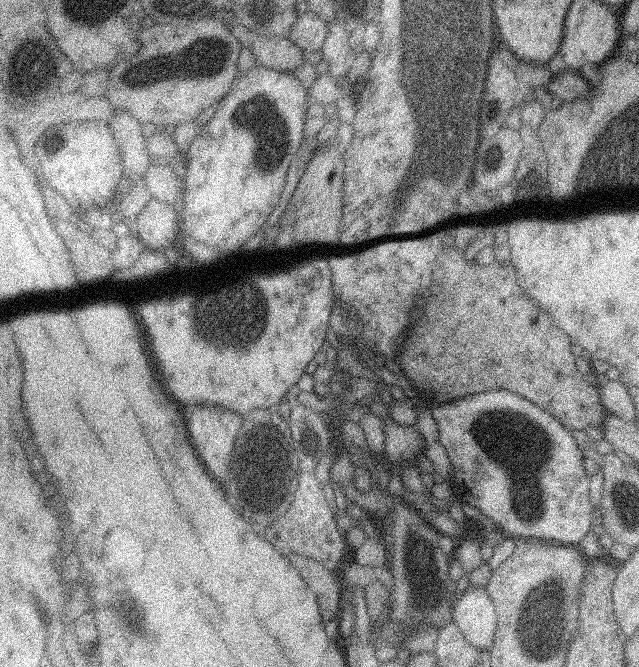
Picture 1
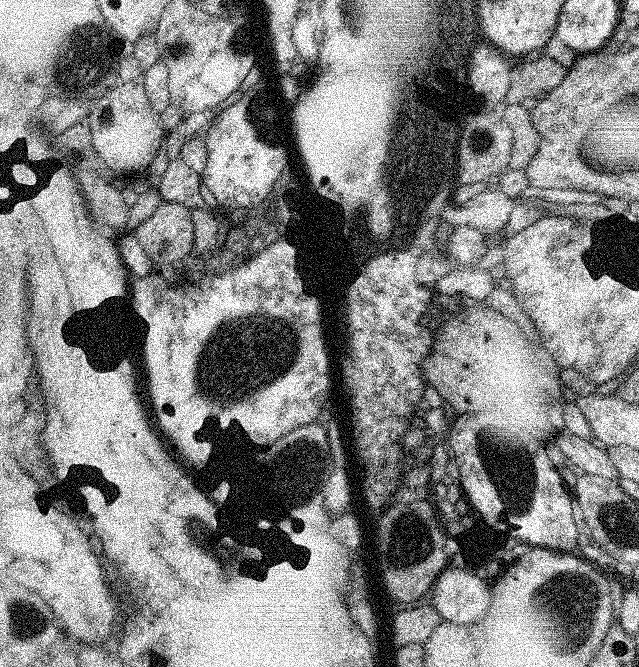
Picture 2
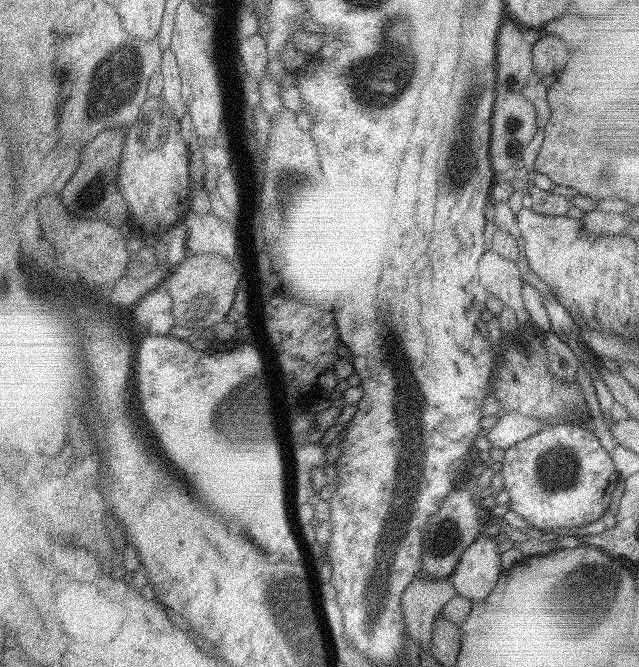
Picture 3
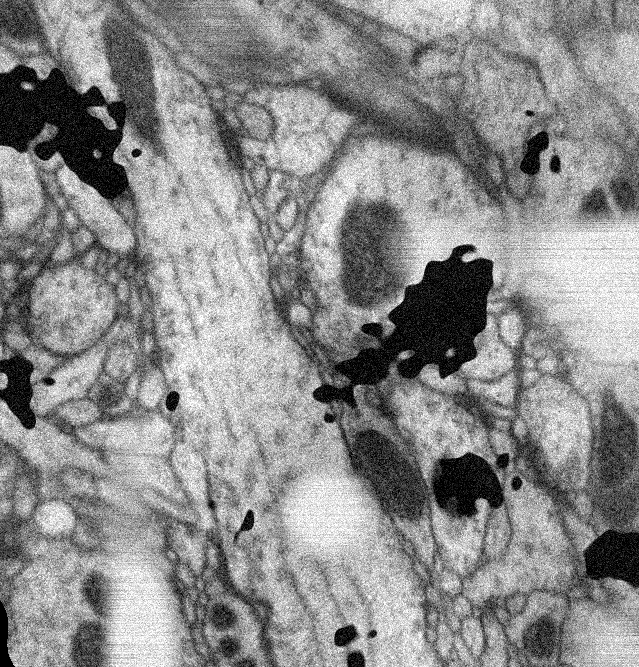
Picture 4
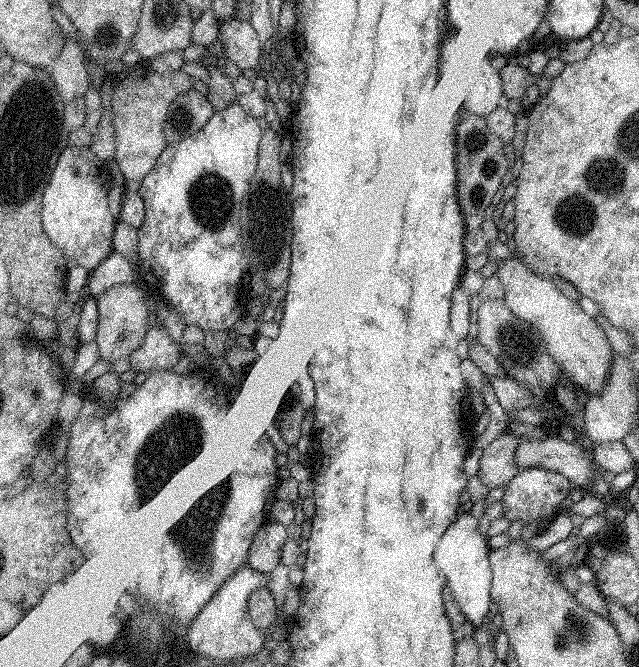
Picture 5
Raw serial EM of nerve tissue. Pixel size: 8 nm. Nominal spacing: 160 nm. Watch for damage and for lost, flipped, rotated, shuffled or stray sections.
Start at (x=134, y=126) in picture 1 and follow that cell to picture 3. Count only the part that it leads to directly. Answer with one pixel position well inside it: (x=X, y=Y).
(x=172, y=91)

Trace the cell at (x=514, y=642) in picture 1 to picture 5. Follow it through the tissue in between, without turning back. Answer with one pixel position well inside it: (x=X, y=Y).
(x=573, y=666)

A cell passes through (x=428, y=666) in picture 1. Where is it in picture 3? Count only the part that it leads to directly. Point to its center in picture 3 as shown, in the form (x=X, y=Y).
(x=448, y=647)

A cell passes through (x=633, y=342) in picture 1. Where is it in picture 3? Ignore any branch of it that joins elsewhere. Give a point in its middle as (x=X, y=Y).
(x=619, y=283)

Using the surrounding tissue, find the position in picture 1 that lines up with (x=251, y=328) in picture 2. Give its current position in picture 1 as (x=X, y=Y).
(x=234, y=293)

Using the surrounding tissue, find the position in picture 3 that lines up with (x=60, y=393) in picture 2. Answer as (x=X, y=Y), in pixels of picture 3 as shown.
(x=84, y=437)

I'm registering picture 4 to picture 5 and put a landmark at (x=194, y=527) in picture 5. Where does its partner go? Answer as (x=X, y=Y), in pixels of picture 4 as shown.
(x=356, y=195)

